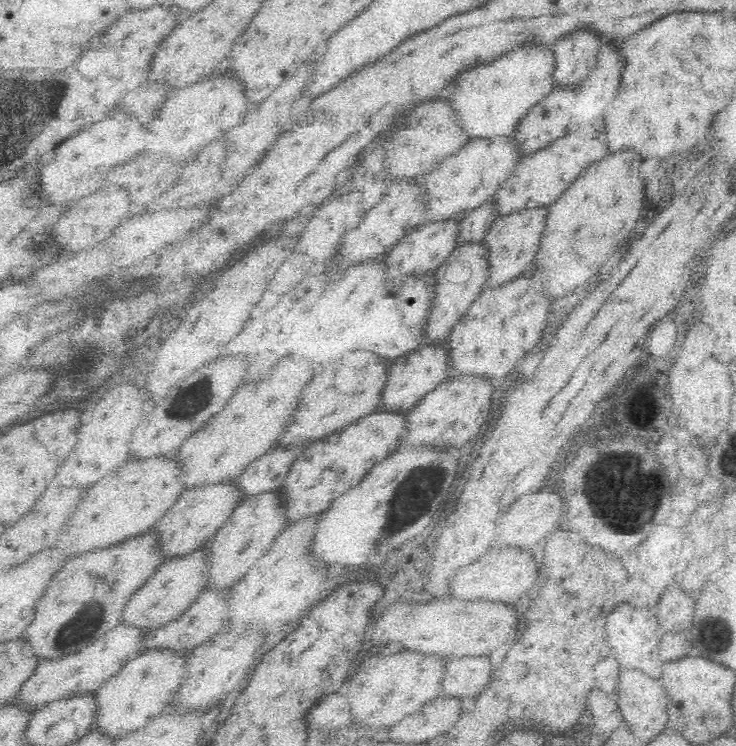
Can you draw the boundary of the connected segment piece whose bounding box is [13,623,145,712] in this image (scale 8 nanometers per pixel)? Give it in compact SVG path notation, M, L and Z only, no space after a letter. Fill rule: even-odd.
M121 623L104 636L96 638L96 642L83 651L60 659L38 661L33 673L19 686L13 700L15 706L33 712L49 702L68 697L74 692L93 692L107 678L115 675L126 661L139 656L144 632L145 630Z

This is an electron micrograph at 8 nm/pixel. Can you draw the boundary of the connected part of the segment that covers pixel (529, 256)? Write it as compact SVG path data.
M546 207L534 208L534 210L528 209L495 218L492 228L488 229L482 241L487 248L485 286L500 287L502 284L513 282L528 273L543 231L545 210Z

